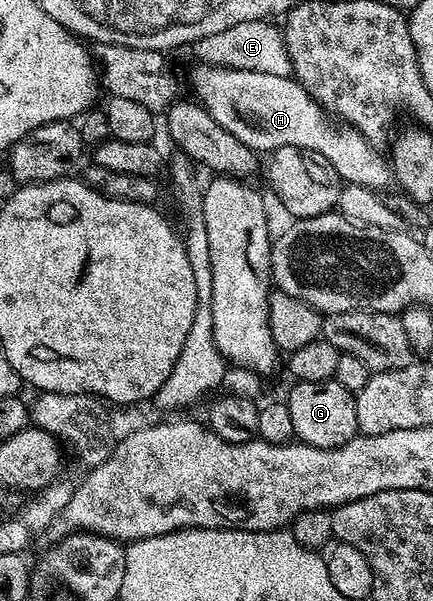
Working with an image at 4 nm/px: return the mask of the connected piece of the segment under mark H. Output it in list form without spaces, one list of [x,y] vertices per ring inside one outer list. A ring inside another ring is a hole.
[[[196,63],[194,67],[191,84],[199,95],[195,95],[198,103],[252,151],[270,154],[281,150],[281,146],[297,146],[323,157],[333,166],[340,181],[376,190],[383,190],[387,183],[392,183],[390,163],[379,157],[375,149],[378,147],[357,129],[336,123],[291,76],[261,74],[212,64]]]

